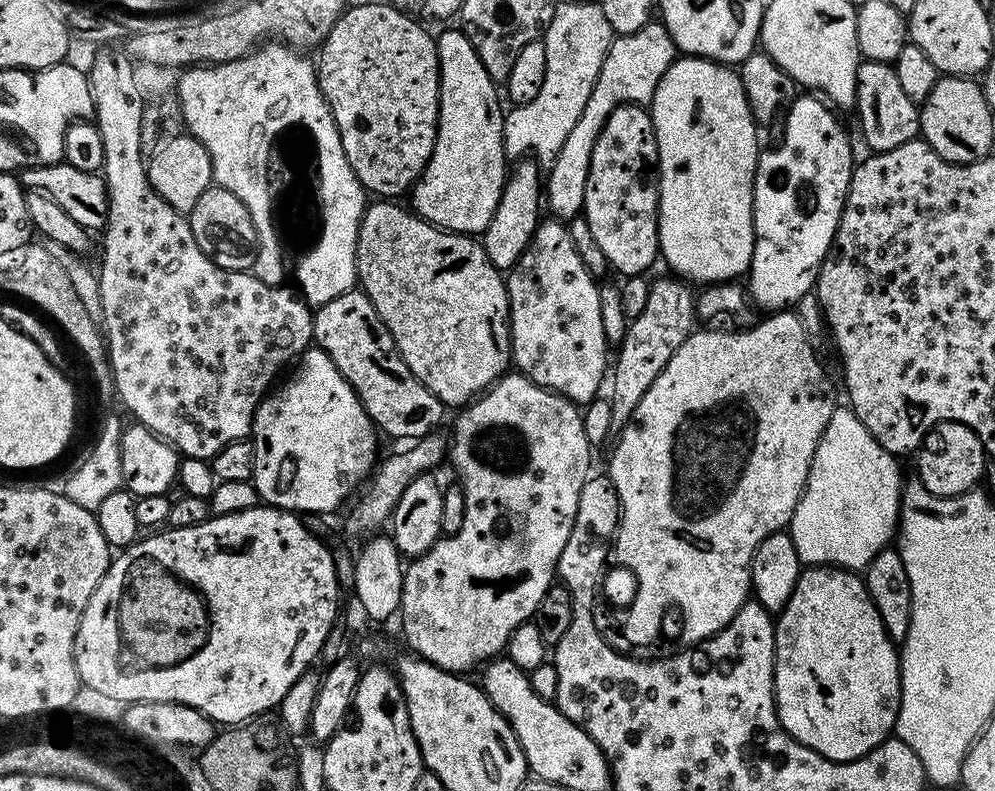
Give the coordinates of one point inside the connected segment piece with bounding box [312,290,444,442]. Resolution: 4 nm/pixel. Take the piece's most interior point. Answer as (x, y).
(348, 329)

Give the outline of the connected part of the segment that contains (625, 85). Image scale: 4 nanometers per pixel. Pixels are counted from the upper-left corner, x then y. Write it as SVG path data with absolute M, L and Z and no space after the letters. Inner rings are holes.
M650 22L646 26L642 26L642 30L634 30L634 34L616 36L613 39L612 46L602 64L598 82L590 94L590 102L586 102L586 110L582 118L578 118L578 126L574 126L574 130L570 130L570 138L566 138L566 142L562 142L562 146L555 149L554 152L556 161L552 164L552 173L548 176L548 184L546 180L546 208L547 211L548 208L552 211L551 215L555 219L561 222L572 222L575 216L579 217L583 213L588 167L592 161L592 151L596 140L603 132L604 125L612 119L613 112L624 104L651 105L658 90L658 82L662 82L666 70L671 66L672 61L677 59L677 56L676 43L673 42L672 35L669 34L668 27L663 22Z

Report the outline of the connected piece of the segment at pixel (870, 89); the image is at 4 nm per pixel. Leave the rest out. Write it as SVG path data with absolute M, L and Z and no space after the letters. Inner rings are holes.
M864 60L861 63L856 80L854 112L860 115L860 128L864 131L864 140L872 147L873 153L889 152L920 136L918 106L910 98L906 98L906 90L902 90L892 64L873 60Z

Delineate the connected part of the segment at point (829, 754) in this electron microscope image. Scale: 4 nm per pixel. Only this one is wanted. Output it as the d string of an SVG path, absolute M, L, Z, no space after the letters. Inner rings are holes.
M812 566L801 575L798 591L794 599L784 608L778 620L778 635L776 637L776 662L774 665L774 687L776 689L776 706L780 722L785 730L795 740L802 742L810 750L822 754L831 760L843 764L847 760L857 760L873 752L880 744L889 739L896 731L896 720L900 714L900 657L898 644L888 637L889 625L880 617L880 610L876 607L872 593L863 579L860 580L855 571L835 566Z

